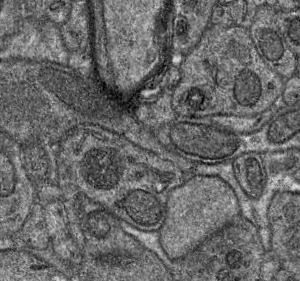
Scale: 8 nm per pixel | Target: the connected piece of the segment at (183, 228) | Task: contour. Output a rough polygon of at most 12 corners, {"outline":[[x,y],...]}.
{"outline":[[217,176],[168,196],[160,244],[179,260],[240,214]]}

